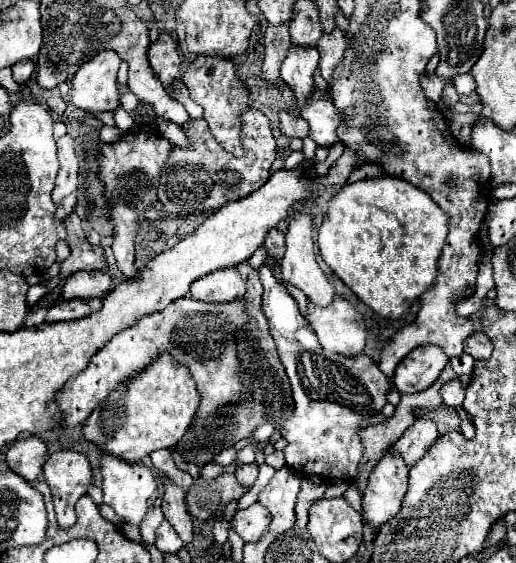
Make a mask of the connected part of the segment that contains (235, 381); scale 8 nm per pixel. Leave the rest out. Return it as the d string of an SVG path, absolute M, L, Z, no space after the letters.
M189 296L177 298L165 310L141 318L135 326L121 330L113 336L101 352L97 352L89 366L73 376L55 402L63 414L63 428L75 428L83 424L91 410L107 398L107 394L133 374L145 370L153 358L161 352L171 352L181 364L189 366L193 380L201 392L199 416L205 418L227 402L241 402L247 398L247 388L241 380L241 366L237 360L237 346L233 332L245 324L245 302L235 300L229 304L205 304L191 300Z

